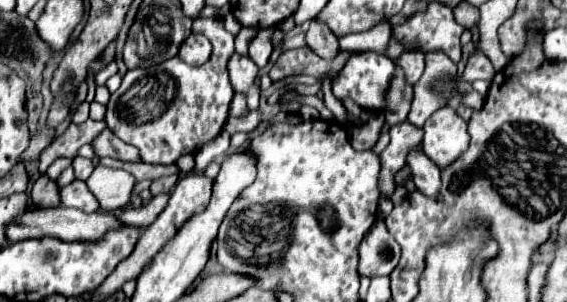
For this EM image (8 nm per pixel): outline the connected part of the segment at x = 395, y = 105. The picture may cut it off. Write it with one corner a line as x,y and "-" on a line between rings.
401,69
395,71
395,77
391,81
391,89
387,95
387,109
385,109
385,121
389,125
397,125
407,119
409,107
413,99
413,87
405,81
405,75

